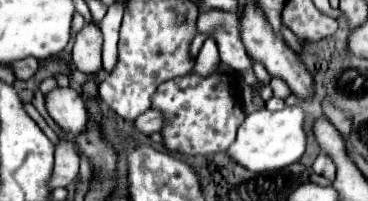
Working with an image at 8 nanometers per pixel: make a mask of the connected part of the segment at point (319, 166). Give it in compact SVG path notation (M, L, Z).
M320 154L312 166L312 170L328 180L334 180L334 174L336 174L336 168L334 168L334 162L326 156L326 154Z

